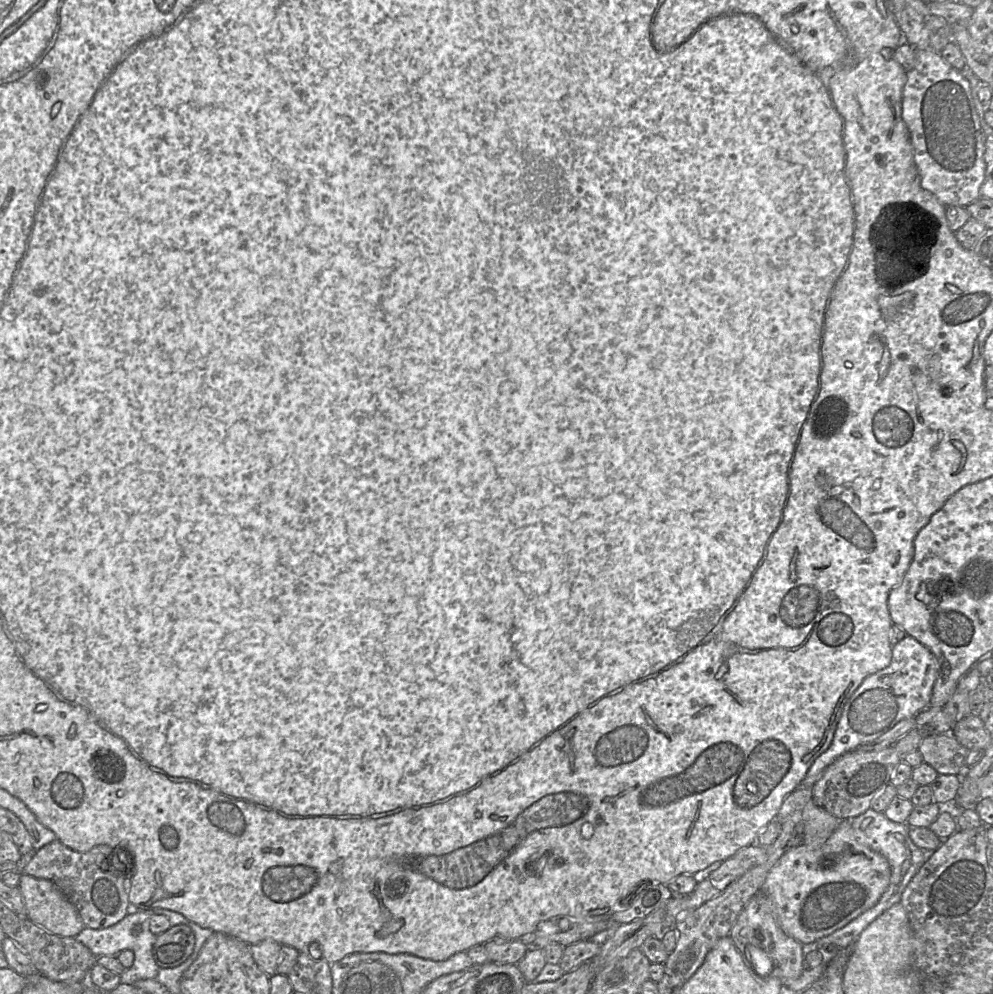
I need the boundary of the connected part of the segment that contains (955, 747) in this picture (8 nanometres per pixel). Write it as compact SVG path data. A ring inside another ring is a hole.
M951 733L925 737L917 750L923 762L933 767L938 774L962 776L966 771L965 759L970 750L962 746Z

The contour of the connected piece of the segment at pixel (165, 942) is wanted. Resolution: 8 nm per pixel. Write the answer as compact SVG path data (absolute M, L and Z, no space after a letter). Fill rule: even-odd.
M186 925L171 926L156 936L153 957L160 968L175 968L192 954L195 944L193 931Z

